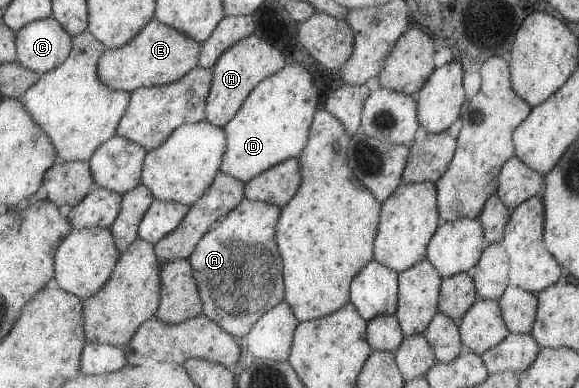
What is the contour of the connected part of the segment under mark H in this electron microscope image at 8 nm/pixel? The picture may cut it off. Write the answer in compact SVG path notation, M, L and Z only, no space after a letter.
M254 33L235 42L221 53L211 68L211 83L205 98L205 120L214 126L223 127L238 112L252 88L286 64L284 55L275 46Z

